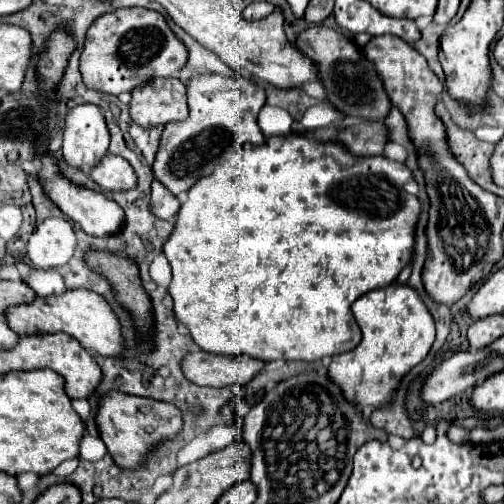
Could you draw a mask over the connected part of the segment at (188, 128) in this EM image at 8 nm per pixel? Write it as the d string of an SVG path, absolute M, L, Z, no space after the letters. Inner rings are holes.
M195 75L191 83L187 85L189 89L189 117L179 123L167 123L165 125L165 139L161 137L159 151L153 163L153 175L159 183L163 183L173 195L189 191L189 187L201 179L207 177L219 163L229 159L235 151L225 151L225 149L237 149L245 143L251 145L263 145L263 133L259 131L257 125L257 115L261 107L265 105L265 91L263 87L257 87L249 79L229 79L221 75Z

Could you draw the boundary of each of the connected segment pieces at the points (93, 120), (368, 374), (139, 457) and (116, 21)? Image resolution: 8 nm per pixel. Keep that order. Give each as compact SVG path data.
M81 103L67 113L63 133L63 157L69 165L89 171L109 147L109 129L97 105Z
M393 281L389 287L381 287L369 291L367 295L361 295L353 303L351 311L363 331L363 339L355 349L333 355L329 377L357 407L387 405L401 377L411 367L421 363L429 353L435 341L433 317L419 293L413 287L399 285L397 281Z
M109 391L101 397L95 423L105 447L109 447L109 455L123 469L137 467L139 463L143 463L151 447L155 447L163 439L177 435L183 427L181 411L175 405L145 397L133 397L121 391Z
M131 7L107 13L93 21L81 53L81 75L89 89L121 95L155 79L171 77L187 63L187 47L175 37L161 13Z

